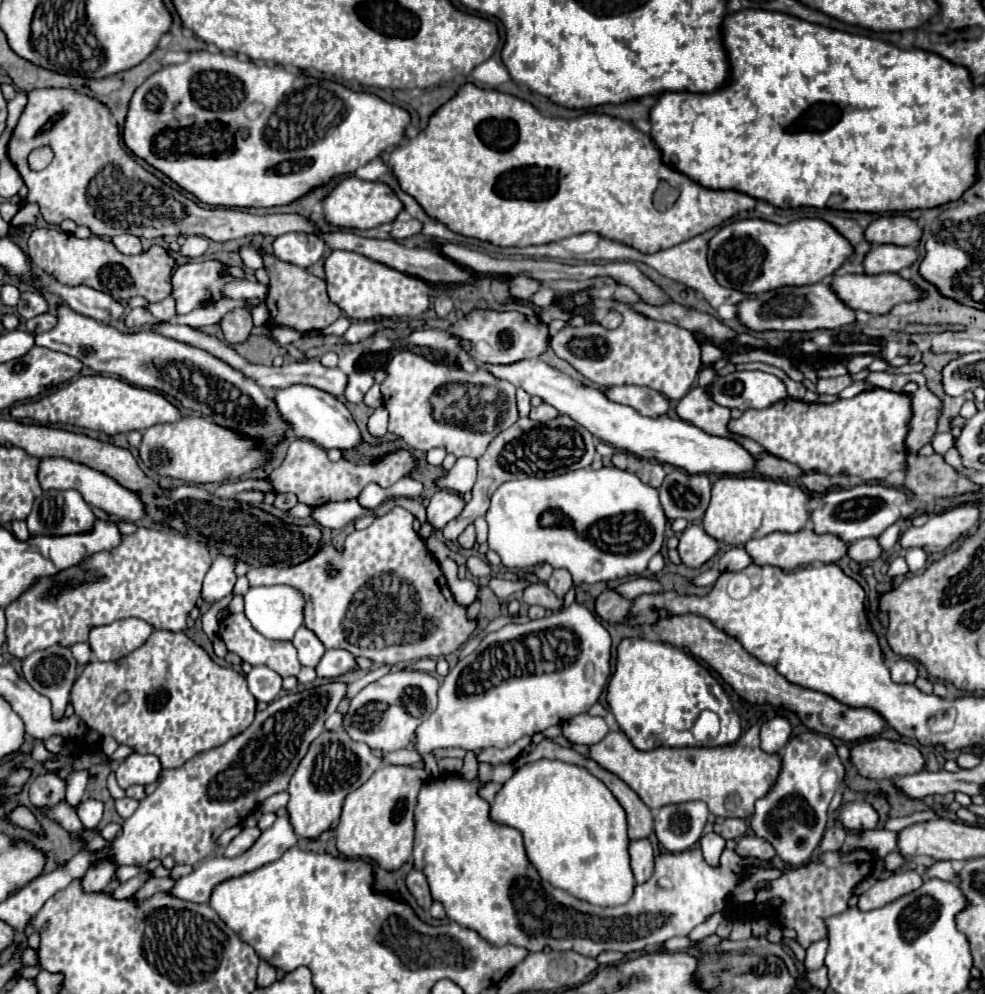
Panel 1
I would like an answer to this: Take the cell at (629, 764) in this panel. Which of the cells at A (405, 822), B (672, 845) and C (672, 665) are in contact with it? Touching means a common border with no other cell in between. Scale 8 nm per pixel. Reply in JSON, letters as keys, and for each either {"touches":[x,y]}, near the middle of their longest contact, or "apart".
{"A":"apart","B":{"touches":[685,802]},"C":{"touches":[652,748]}}

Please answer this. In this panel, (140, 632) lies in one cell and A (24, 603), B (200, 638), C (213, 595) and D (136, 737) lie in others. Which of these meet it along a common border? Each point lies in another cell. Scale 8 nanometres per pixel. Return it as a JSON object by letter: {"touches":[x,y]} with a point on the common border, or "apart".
{"A":{"touches":[119,619]},"B":"apart","C":"apart","D":{"touches":[127,653]}}

